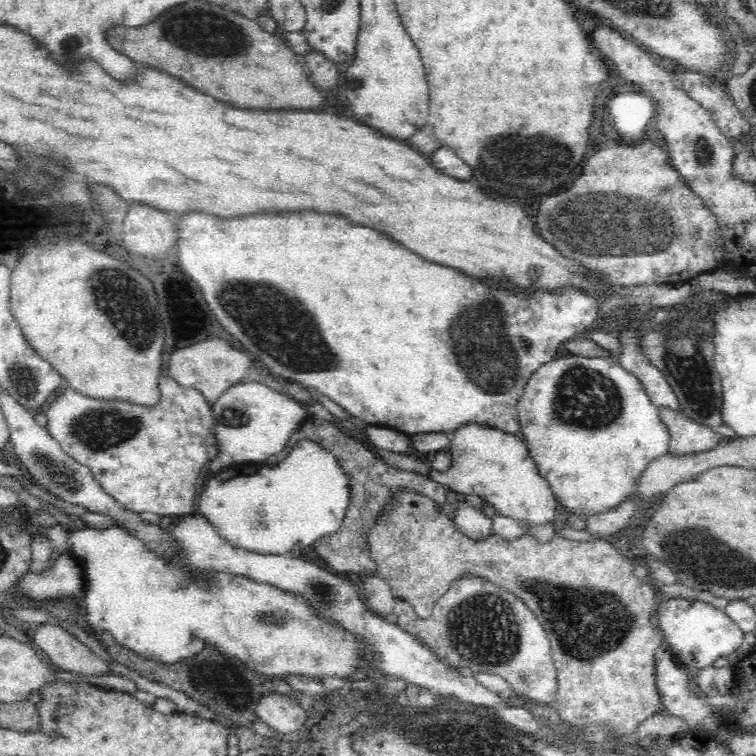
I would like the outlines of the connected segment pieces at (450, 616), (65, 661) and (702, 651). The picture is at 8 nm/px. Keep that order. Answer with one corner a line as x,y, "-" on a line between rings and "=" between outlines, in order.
463,577
456,580
446,594
439,598
428,619
419,618
414,608
401,599
396,600
393,614
398,617
397,625
402,630
413,634
418,642
430,648
439,659
455,669
466,666
473,674
496,674
509,683
510,694
528,696
540,707
555,700
558,674
548,636
538,618
530,612
530,608
520,598
510,594
510,591
489,585
480,577
=
38,624
33,646
54,667
86,677
109,674
108,663
100,659
80,639
56,624
=
665,598
658,606
658,628
662,633
664,644
673,652
676,662
695,673
701,671
740,648
744,638
743,630
726,615
700,600
686,600
682,598

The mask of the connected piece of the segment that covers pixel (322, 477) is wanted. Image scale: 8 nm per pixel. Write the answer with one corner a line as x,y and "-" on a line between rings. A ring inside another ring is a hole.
302,440
278,466
262,466
252,474
238,474
228,480
212,474
212,480
206,484
196,504
196,513
204,515
214,530
232,546
262,554
284,554
296,548
306,548
340,530
350,504
350,487
348,476
334,454
317,442

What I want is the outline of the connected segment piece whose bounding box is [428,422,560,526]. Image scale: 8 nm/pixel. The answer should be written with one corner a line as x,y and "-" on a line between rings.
470,422
454,431
446,450
451,454
450,468
446,472
432,469
428,475
430,481
439,482
452,492
476,494
484,503
492,504
496,514
523,520
531,526
556,520
556,508
560,504
538,472
524,440
503,430

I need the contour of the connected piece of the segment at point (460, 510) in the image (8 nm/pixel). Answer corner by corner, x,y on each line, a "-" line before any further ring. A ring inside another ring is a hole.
464,500
459,502
453,521
463,536
475,542
487,540
492,535
491,518
484,514
482,508
475,508

